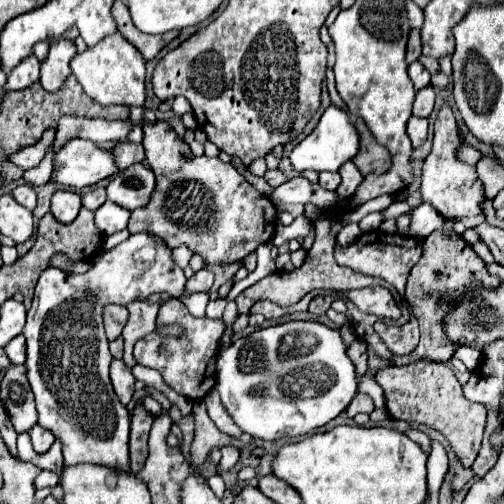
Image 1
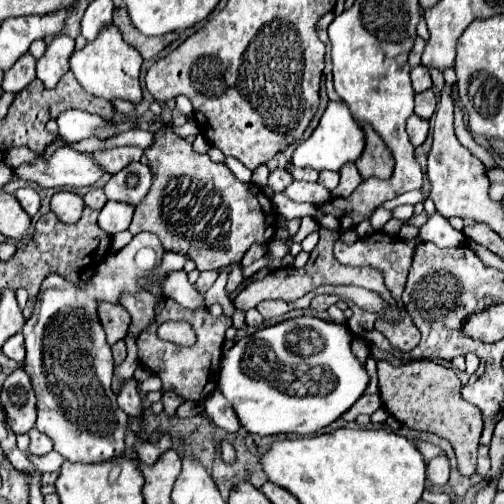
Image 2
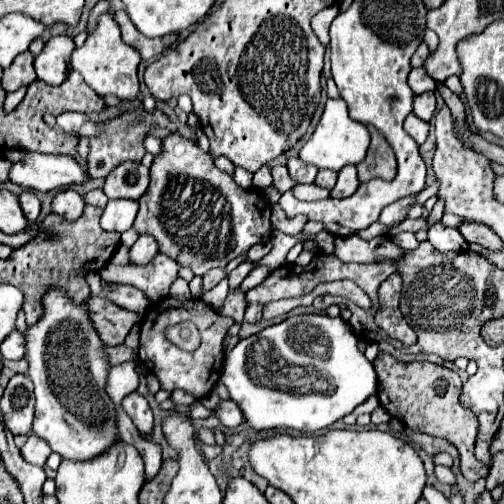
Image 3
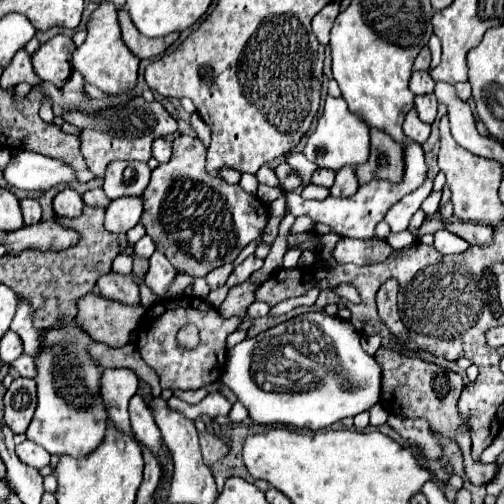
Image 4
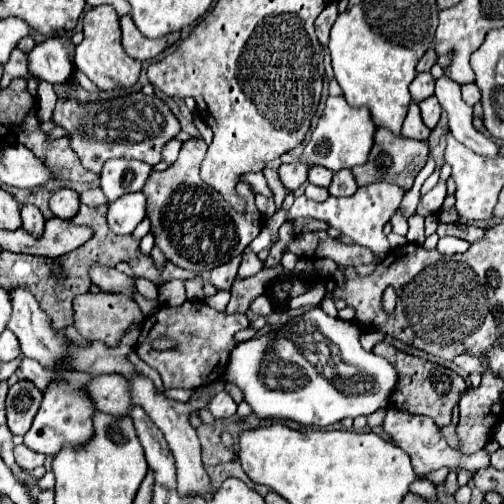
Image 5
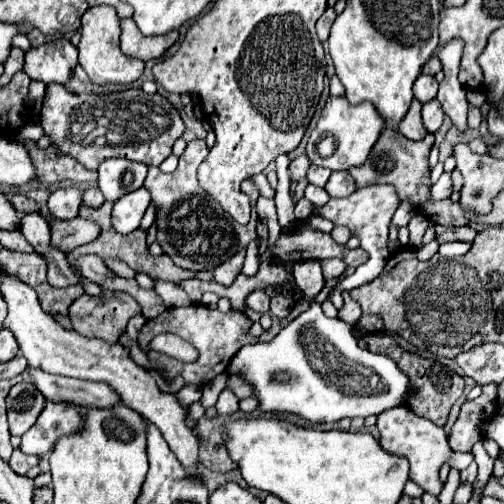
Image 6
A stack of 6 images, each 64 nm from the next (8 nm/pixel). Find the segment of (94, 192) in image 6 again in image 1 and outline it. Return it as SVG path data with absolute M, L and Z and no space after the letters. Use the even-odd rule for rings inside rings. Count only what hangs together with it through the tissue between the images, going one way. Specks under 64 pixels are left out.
M98 186L92 192L88 192L88 194L82 196L82 206L88 208L88 210L98 210L104 202L106 202L106 192L104 192L102 186Z

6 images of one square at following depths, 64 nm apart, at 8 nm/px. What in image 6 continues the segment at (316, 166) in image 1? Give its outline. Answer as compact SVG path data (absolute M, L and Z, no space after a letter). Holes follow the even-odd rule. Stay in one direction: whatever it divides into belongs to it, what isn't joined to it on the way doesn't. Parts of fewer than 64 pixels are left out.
M330 96L324 110L322 110L322 116L316 124L316 130L308 138L306 154L312 160L312 164L316 164L316 166L330 168L330 170L348 170L350 166L364 164L364 160L368 158L368 154L370 154L372 146L376 144L382 130L384 130L384 118L378 114L378 110L376 110L376 106L372 106L372 102L350 106L350 102L344 96L340 96L340 98ZM328 134L336 138L338 146L336 146L336 152L332 156L322 158L322 156L318 156L316 144L322 136L328 136Z

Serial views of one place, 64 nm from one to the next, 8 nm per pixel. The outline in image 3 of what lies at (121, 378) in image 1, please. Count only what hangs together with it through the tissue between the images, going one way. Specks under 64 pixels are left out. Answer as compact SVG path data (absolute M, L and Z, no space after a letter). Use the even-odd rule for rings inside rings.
M134 392L132 396L124 398L124 410L128 412L128 416L132 418L134 426L138 428L138 432L142 436L150 436L154 430L154 418L152 418L152 410L146 402L144 396L140 396L138 392Z

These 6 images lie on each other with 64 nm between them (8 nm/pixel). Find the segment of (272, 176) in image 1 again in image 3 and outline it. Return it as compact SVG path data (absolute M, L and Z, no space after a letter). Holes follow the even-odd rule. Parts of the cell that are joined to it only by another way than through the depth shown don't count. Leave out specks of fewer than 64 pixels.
M276 166L276 168L274 168L274 186L276 186L280 192L288 192L288 190L292 190L292 188L296 186L296 182L290 178L286 166Z

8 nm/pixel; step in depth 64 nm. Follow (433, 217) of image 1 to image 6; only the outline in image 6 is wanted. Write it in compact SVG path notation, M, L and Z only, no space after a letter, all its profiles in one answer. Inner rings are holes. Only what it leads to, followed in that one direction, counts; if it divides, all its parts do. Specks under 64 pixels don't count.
M448 242L448 244L440 246L438 254L442 258L456 258L456 256L464 256L470 248L472 248L470 242Z

